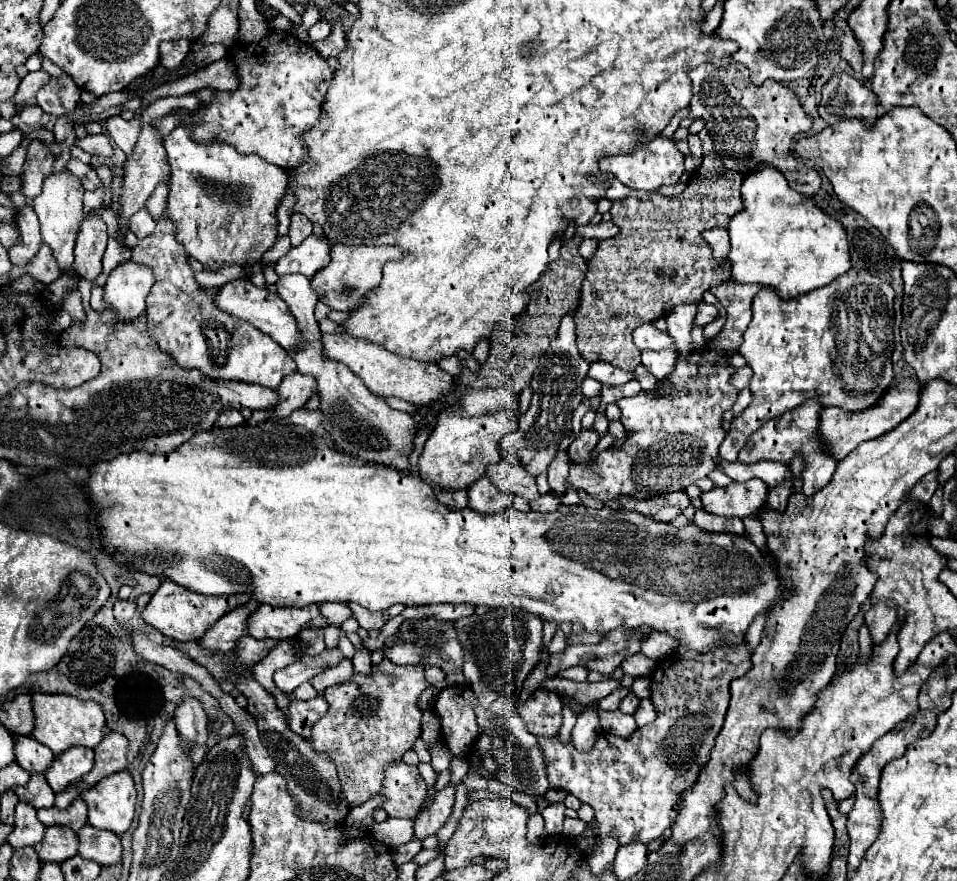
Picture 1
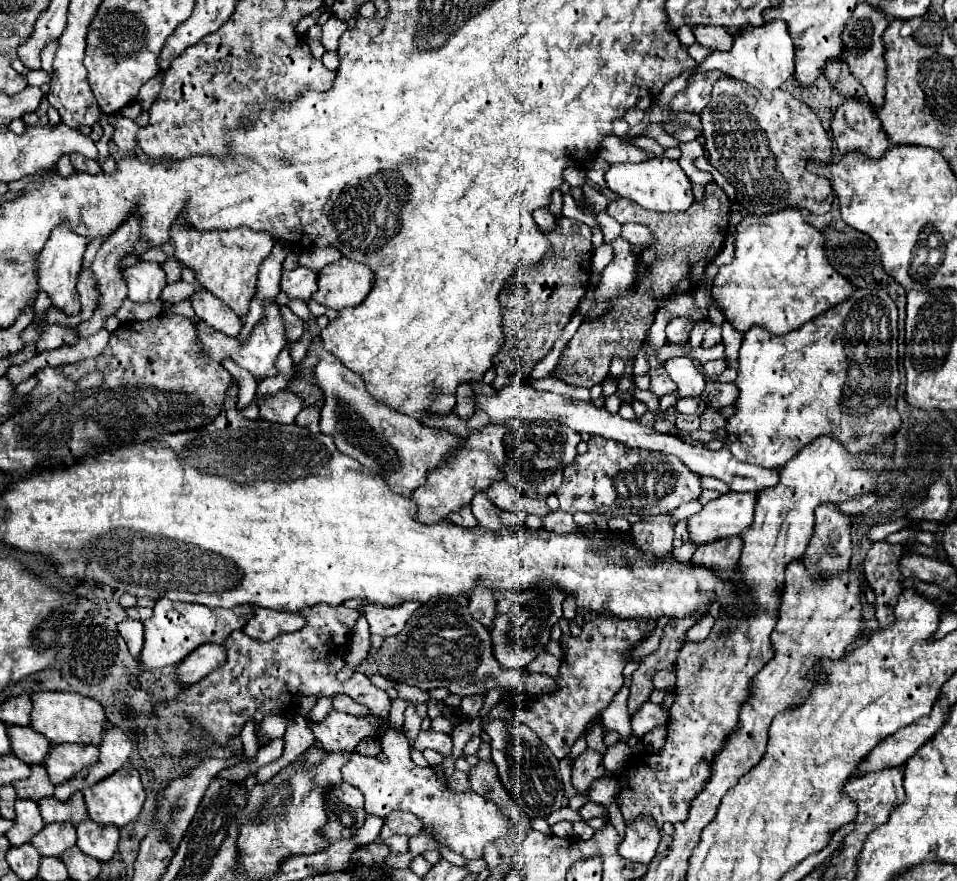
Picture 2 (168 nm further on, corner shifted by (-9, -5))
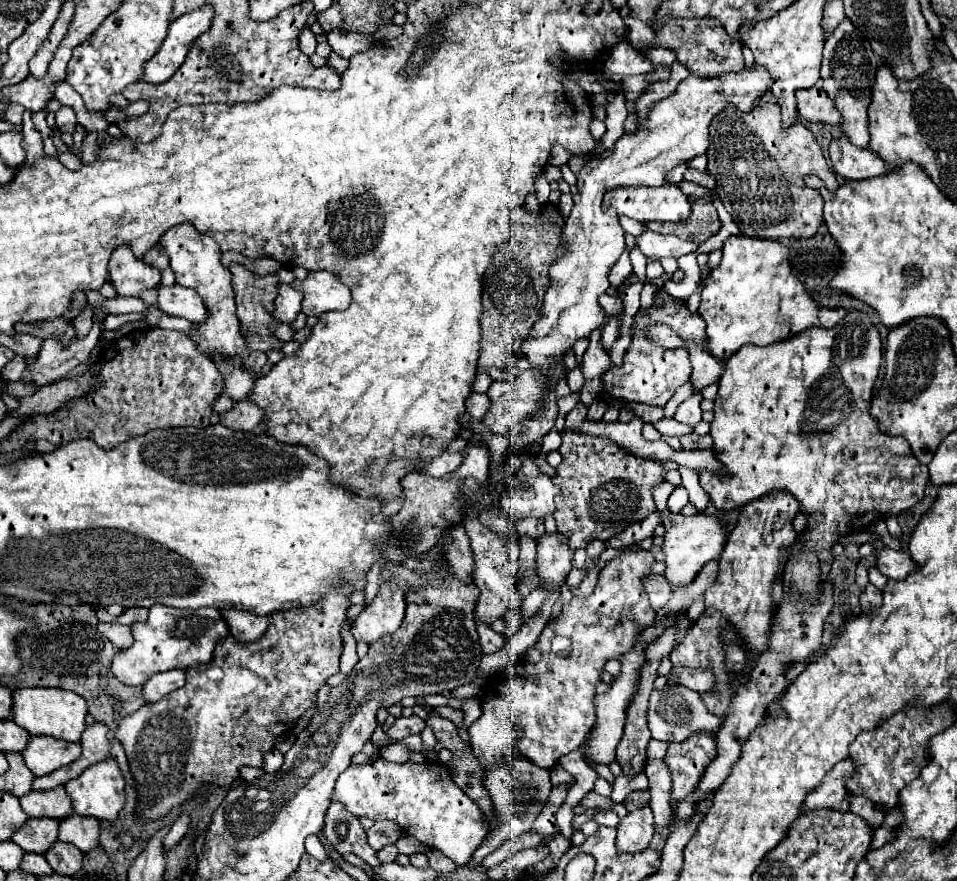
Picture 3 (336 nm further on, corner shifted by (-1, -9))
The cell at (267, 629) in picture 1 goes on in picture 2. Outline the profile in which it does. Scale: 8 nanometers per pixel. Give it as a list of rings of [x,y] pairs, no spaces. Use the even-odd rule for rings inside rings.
[[[254,608],[254,616],[244,626],[244,634],[254,640],[272,640],[282,632],[294,632],[304,626],[304,618],[282,610]]]

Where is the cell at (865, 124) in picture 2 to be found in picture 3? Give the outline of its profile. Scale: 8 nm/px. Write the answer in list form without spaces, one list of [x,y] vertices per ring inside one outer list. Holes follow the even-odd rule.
[[[844,134],[838,140],[830,142],[828,154],[834,172],[846,180],[872,178],[888,172],[886,162],[878,154],[874,154],[872,150],[860,150],[858,146],[852,146],[852,142],[844,138]]]

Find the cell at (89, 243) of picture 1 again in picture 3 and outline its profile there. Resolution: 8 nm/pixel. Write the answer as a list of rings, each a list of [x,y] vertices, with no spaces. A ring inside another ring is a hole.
[[[84,306],[82,308],[82,312],[74,318],[74,328],[76,328],[76,336],[86,336],[88,332],[90,332],[90,328],[92,328],[92,310],[90,310],[90,306]]]

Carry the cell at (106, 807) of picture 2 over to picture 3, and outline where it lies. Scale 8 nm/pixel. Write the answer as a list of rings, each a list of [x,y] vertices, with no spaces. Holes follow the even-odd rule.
[[[108,758],[100,764],[94,764],[90,766],[88,770],[84,770],[76,780],[70,780],[66,788],[68,796],[72,798],[72,804],[74,804],[74,810],[76,814],[82,814],[82,816],[92,816],[100,822],[116,822],[118,816],[120,816],[120,810],[124,808],[126,804],[126,790],[124,790],[124,776],[116,764],[114,758]]]

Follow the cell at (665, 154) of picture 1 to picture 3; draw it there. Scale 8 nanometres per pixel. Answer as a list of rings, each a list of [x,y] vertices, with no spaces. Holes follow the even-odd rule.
[[[664,184],[658,188],[620,186],[620,190],[608,190],[604,202],[618,214],[626,214],[640,222],[678,222],[690,216],[690,202],[676,184]]]

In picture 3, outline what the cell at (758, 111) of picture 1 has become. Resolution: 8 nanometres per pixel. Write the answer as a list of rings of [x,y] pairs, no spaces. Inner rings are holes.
[[[758,102],[750,112],[740,112],[728,106],[712,120],[710,146],[706,150],[708,172],[718,178],[716,192],[726,210],[746,236],[758,238],[810,238],[822,224],[822,196],[818,190],[804,184],[806,174],[816,174],[826,182],[828,190],[836,190],[836,174],[832,172],[816,136],[796,122],[788,128],[782,126],[778,104]],[[770,172],[780,176],[776,194],[770,192]]]

